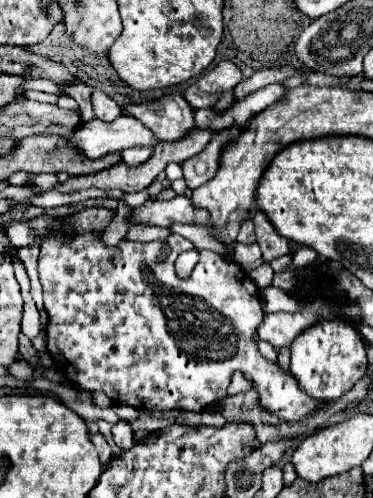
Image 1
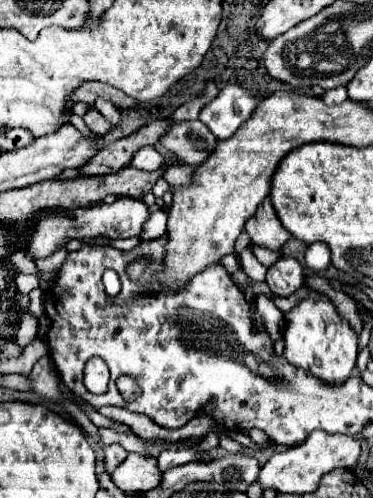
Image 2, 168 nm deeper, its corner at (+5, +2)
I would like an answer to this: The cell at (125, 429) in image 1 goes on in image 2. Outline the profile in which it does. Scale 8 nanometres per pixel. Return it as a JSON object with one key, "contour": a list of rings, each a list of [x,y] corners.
{"contour":[[[113,444],[113,446],[107,446],[107,450],[103,450],[103,458],[105,458],[103,462],[105,462],[107,474],[113,474],[113,470],[127,458],[127,452],[121,446]]]}

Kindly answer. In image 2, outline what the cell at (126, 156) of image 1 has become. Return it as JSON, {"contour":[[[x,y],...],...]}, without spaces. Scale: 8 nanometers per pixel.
{"contour":[[[145,146],[141,148],[135,156],[133,156],[133,162],[131,162],[135,168],[141,168],[141,170],[147,170],[147,172],[153,172],[153,170],[159,170],[165,166],[165,158],[153,148],[153,146]]]}

